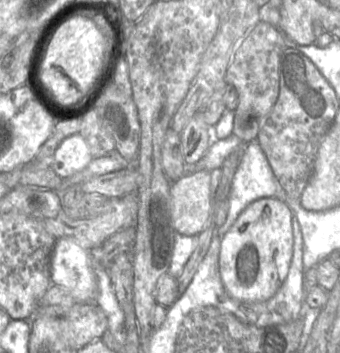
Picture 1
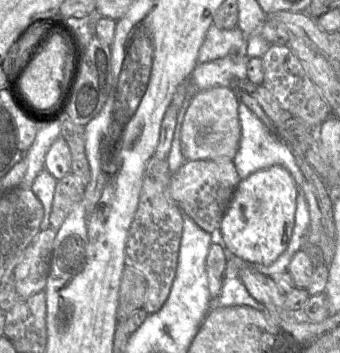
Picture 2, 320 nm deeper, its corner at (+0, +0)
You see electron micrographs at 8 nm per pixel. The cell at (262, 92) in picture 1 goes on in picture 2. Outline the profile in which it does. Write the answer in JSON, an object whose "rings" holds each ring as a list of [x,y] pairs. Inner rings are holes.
{"rings":[[[233,160],[186,161],[171,176],[169,192],[170,197],[182,212],[204,231],[211,233],[213,243],[222,243],[221,223],[240,181]]]}

